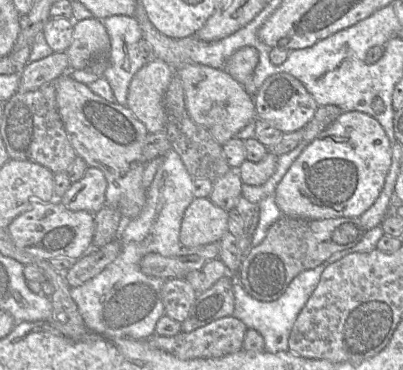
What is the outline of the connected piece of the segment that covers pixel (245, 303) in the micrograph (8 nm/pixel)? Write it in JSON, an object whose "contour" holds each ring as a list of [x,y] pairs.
{"contour":[[[376,226],[368,231],[361,239],[361,241],[352,248],[338,251],[331,255],[321,265],[316,268],[305,270],[298,274],[288,285],[285,292],[277,299],[271,302],[259,301],[251,297],[237,281],[237,275],[234,276],[234,300],[235,308],[232,316],[241,320],[247,328],[257,330],[264,338],[264,350],[270,353],[276,353],[281,351],[287,351],[288,338],[294,322],[296,321],[299,313],[311,297],[312,293],[316,289],[322,272],[332,263],[337,262],[343,257],[359,252],[371,252],[376,249],[378,240],[385,235],[380,226]]]}

